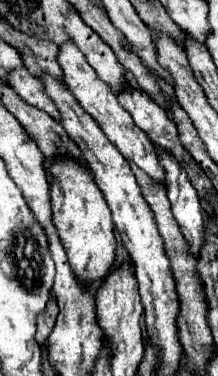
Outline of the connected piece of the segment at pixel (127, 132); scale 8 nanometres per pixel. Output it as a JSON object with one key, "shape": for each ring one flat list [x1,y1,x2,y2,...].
{"shape":[[68,39,58,47,58,65,64,71,64,85,72,91,72,95,78,99,80,107,100,125,100,129,104,131,104,135,118,147,118,151,134,161,142,171,146,171,150,177,154,177,156,181,164,181,164,169,158,163,158,157,154,153,152,143,148,141,148,135,132,121,132,115,118,103,116,93,110,89,108,83,104,83,96,71,88,65,86,57,82,55,82,51]]}

